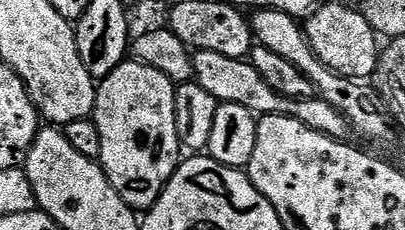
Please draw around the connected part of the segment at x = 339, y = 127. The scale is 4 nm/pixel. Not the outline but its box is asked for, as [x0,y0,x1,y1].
[192,51,350,141]

